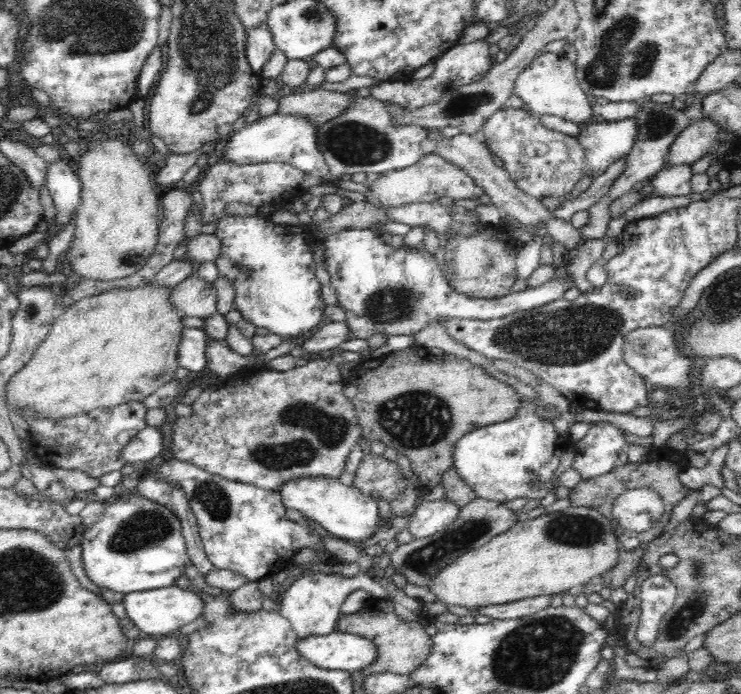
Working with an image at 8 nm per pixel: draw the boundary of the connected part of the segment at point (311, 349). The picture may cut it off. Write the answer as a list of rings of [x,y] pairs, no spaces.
[[[330,322],[302,344],[302,349],[306,353],[319,353],[321,350],[336,349],[342,342],[354,338],[353,328],[350,328],[348,322]]]

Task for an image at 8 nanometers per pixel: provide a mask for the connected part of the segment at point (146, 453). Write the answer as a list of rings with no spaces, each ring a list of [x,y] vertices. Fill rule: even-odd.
[[[158,427],[142,429],[122,450],[122,457],[129,462],[154,460],[164,448],[164,436]]]

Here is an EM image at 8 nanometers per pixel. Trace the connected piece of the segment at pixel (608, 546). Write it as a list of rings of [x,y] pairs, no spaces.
[[[570,505],[569,508],[558,510],[554,512],[544,513],[537,518],[529,519],[527,517],[520,518],[511,527],[508,527],[502,534],[497,534],[492,537],[490,542],[479,546],[477,549],[469,550],[454,558],[446,566],[436,571],[427,582],[427,586],[437,598],[448,606],[460,606],[474,610],[474,608],[482,608],[482,606],[498,606],[497,604],[506,604],[523,598],[534,598],[534,596],[552,595],[558,593],[565,593],[567,591],[574,591],[586,584],[588,580],[592,580],[594,576],[601,576],[604,572],[608,572],[610,568],[614,568],[614,564],[618,564],[618,537],[616,537],[616,530],[618,526],[613,522],[613,519],[608,515],[604,516],[598,509],[592,509],[585,506]]]

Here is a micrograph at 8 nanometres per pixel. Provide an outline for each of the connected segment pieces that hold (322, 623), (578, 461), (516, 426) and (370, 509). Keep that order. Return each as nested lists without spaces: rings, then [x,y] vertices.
[[[305,570],[294,575],[288,589],[282,594],[278,612],[291,622],[294,632],[301,640],[308,637],[321,637],[337,630],[337,622],[341,619],[341,606],[346,597],[355,590],[371,592],[378,598],[388,598],[389,594],[374,576],[360,571],[352,577],[338,573],[325,574],[320,571]]]
[[[608,422],[593,423],[583,439],[578,441],[571,468],[582,480],[607,474],[618,465],[618,455],[628,445],[624,433],[624,430]]]
[[[524,403],[518,417],[482,426],[462,437],[453,450],[453,466],[457,468],[458,475],[472,488],[478,498],[504,503],[514,498],[540,501],[552,490],[552,478],[560,465],[559,454],[564,446],[566,446],[564,438],[556,430],[553,422],[538,417],[536,406]]]
[[[305,478],[284,484],[278,492],[286,508],[299,510],[303,516],[324,526],[331,536],[346,540],[366,540],[374,536],[378,524],[378,508],[376,499],[364,494],[353,485],[346,486],[334,478]]]

